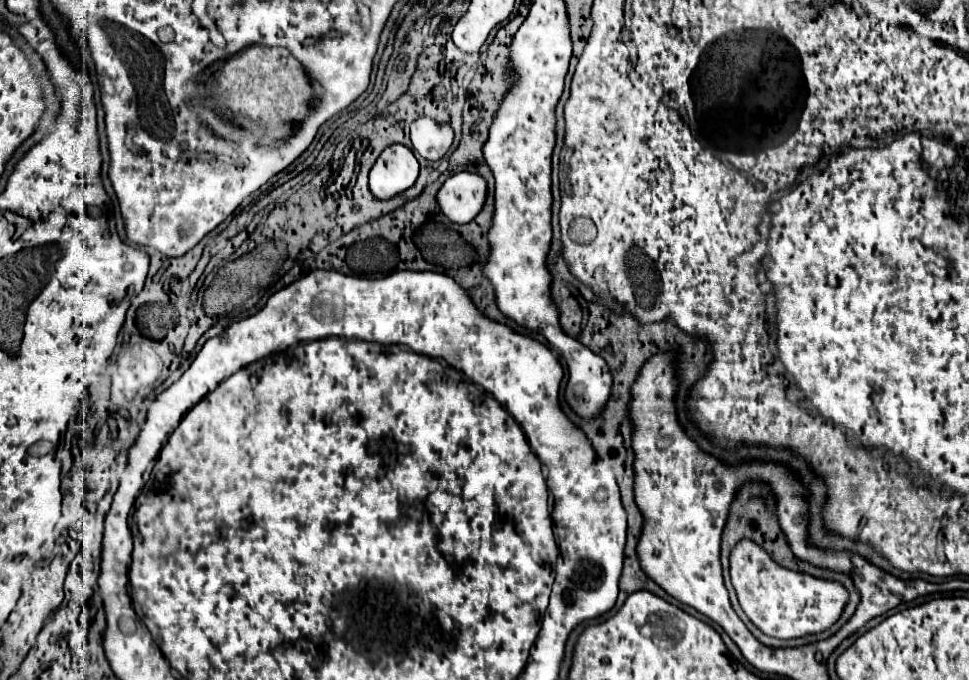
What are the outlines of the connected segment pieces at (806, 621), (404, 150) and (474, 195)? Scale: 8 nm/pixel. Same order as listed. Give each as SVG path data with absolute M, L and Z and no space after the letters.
M741 540L731 552L731 582L733 580L745 614L759 630L775 638L799 638L823 632L841 616L847 604L847 592L841 584L786 569L773 562L769 554L751 540Z
M393 144L381 152L369 172L369 190L379 200L389 200L409 190L419 176L419 162L407 146Z
M471 172L453 174L437 192L437 204L447 220L453 224L471 222L483 208L487 182Z

